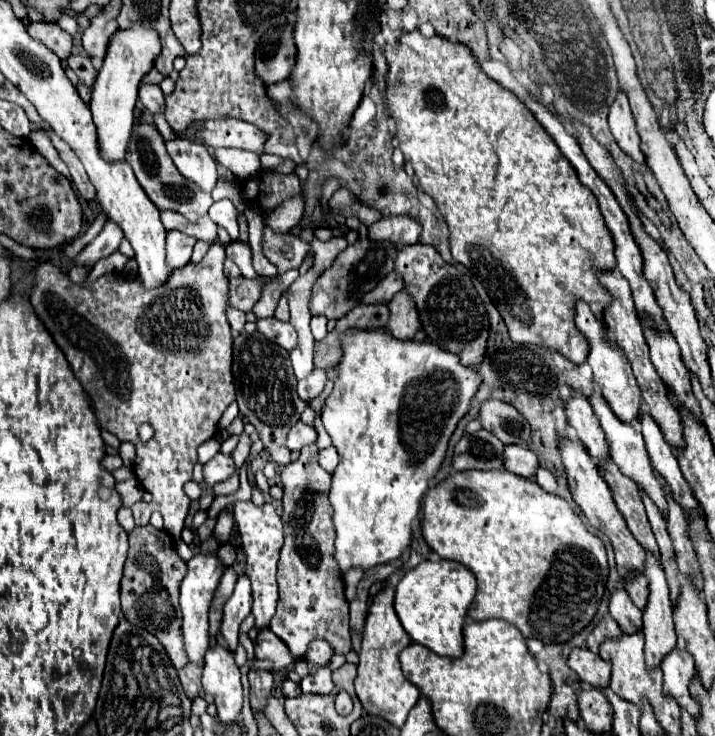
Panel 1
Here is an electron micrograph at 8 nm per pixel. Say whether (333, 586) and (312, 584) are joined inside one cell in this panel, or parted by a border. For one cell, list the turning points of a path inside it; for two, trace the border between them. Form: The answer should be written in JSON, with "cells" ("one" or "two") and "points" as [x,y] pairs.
{"cells":"one","points":[[325,575]]}

